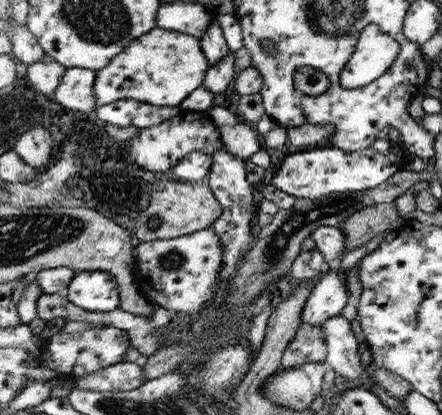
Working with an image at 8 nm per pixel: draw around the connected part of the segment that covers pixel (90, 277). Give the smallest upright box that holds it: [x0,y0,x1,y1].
[67,270,120,312]

